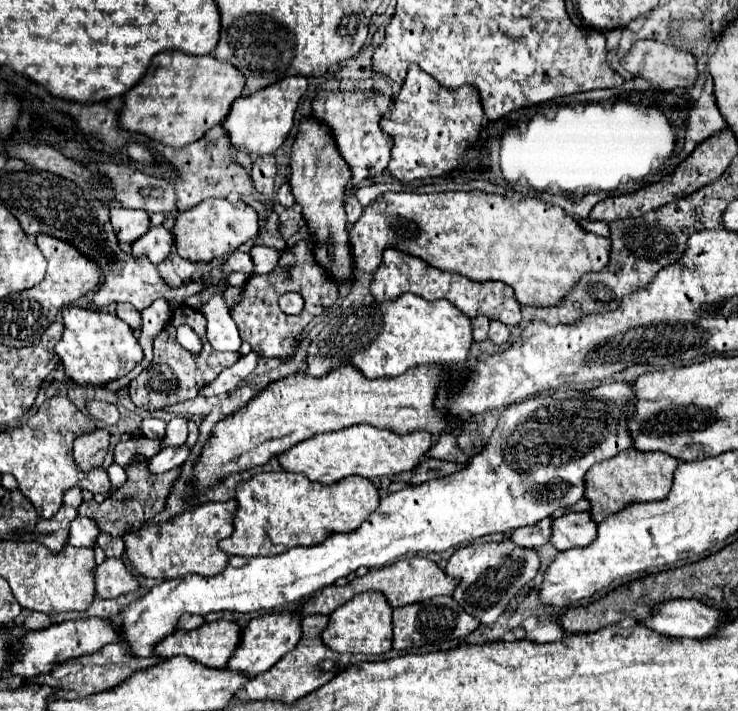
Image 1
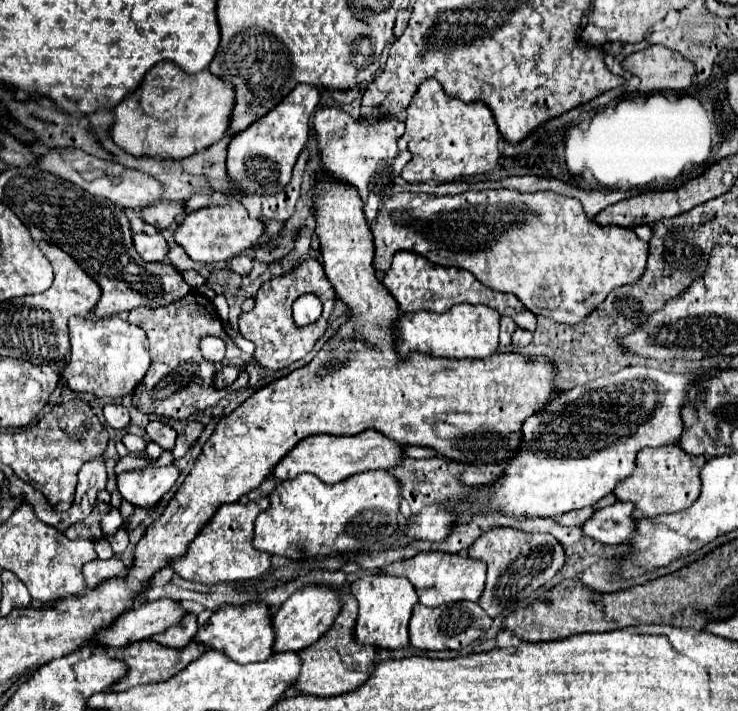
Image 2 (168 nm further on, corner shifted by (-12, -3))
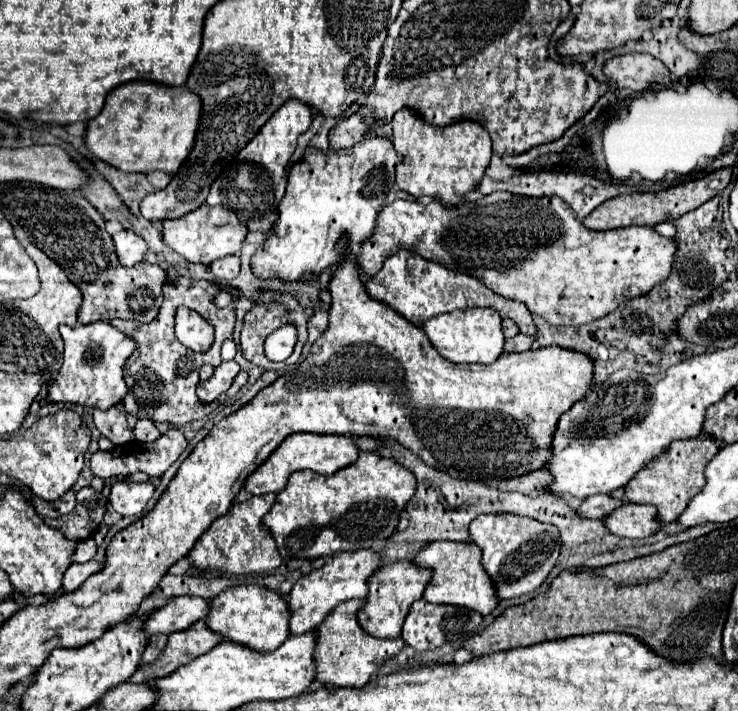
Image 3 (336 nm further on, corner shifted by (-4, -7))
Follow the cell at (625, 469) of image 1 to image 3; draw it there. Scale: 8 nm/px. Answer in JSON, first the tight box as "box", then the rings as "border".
{"box":[626,436,722,522],"border":[[[708,436],[692,438],[692,440],[676,440],[660,460],[652,460],[648,468],[642,468],[628,484],[626,484],[626,500],[636,502],[636,504],[652,504],[658,508],[660,522],[674,522],[688,502],[704,488],[704,468],[712,460],[712,456],[720,450],[722,444],[714,442]]]}

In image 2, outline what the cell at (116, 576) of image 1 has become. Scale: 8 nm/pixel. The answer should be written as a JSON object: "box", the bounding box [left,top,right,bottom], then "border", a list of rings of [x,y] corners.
{"box":[84,558,126,588],"border":[[[110,558],[110,560],[92,560],[86,562],[84,568],[84,580],[88,588],[96,588],[100,582],[108,580],[108,578],[118,578],[118,576],[126,576],[126,566],[118,560],[118,558]]]}

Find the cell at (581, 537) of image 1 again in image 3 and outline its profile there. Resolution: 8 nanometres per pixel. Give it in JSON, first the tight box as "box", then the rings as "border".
{"box":[602,502,660,540],"border":[[[626,502],[618,510],[604,516],[602,520],[604,526],[610,530],[610,534],[618,538],[630,538],[630,540],[648,538],[660,528],[660,522],[656,518],[656,508],[650,504]]]}

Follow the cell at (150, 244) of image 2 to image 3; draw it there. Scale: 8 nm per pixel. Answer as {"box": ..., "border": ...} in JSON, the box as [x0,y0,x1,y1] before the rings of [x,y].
{"box":[112,230,148,266],"border":[[[124,230],[124,232],[114,234],[112,240],[114,240],[116,254],[118,254],[118,260],[122,266],[134,266],[144,260],[144,252],[148,248],[146,248],[146,242],[138,234]]]}

